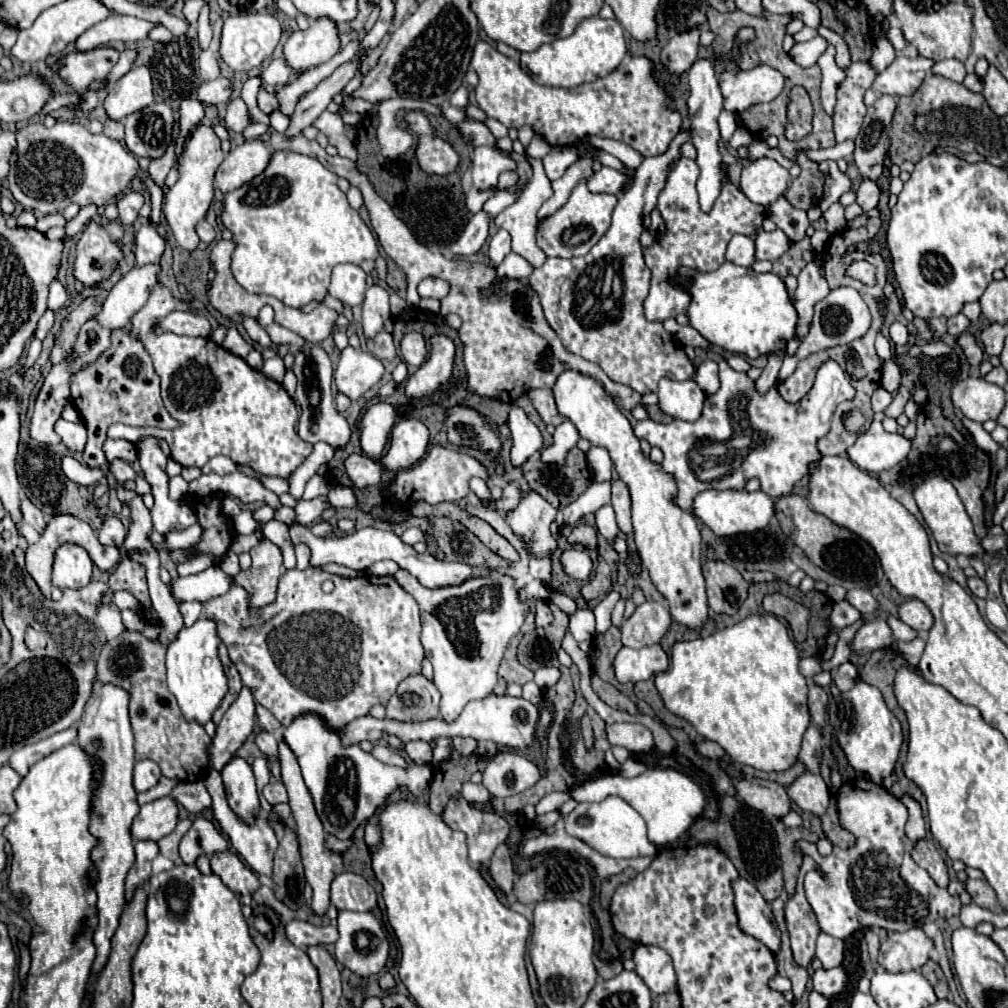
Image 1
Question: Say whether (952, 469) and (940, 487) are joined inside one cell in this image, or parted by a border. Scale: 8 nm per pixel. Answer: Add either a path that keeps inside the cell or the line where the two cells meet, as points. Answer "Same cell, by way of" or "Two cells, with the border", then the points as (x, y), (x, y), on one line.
Two cells, with the border (910, 490), (913, 485), (925, 480), (925, 477), (930, 477), (933, 474), (944, 476), (956, 488), (975, 530)

